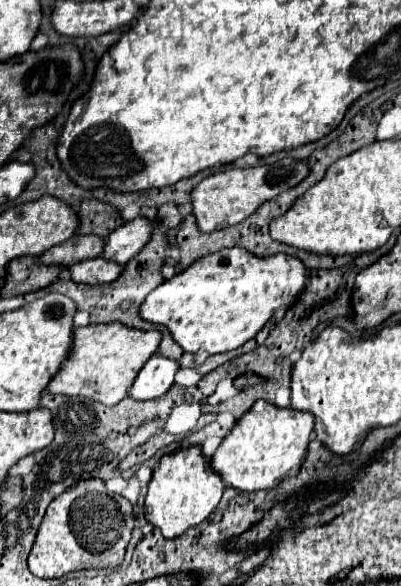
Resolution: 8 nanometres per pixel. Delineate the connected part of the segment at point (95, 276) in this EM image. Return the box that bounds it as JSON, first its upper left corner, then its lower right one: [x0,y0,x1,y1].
[69,257,125,285]

